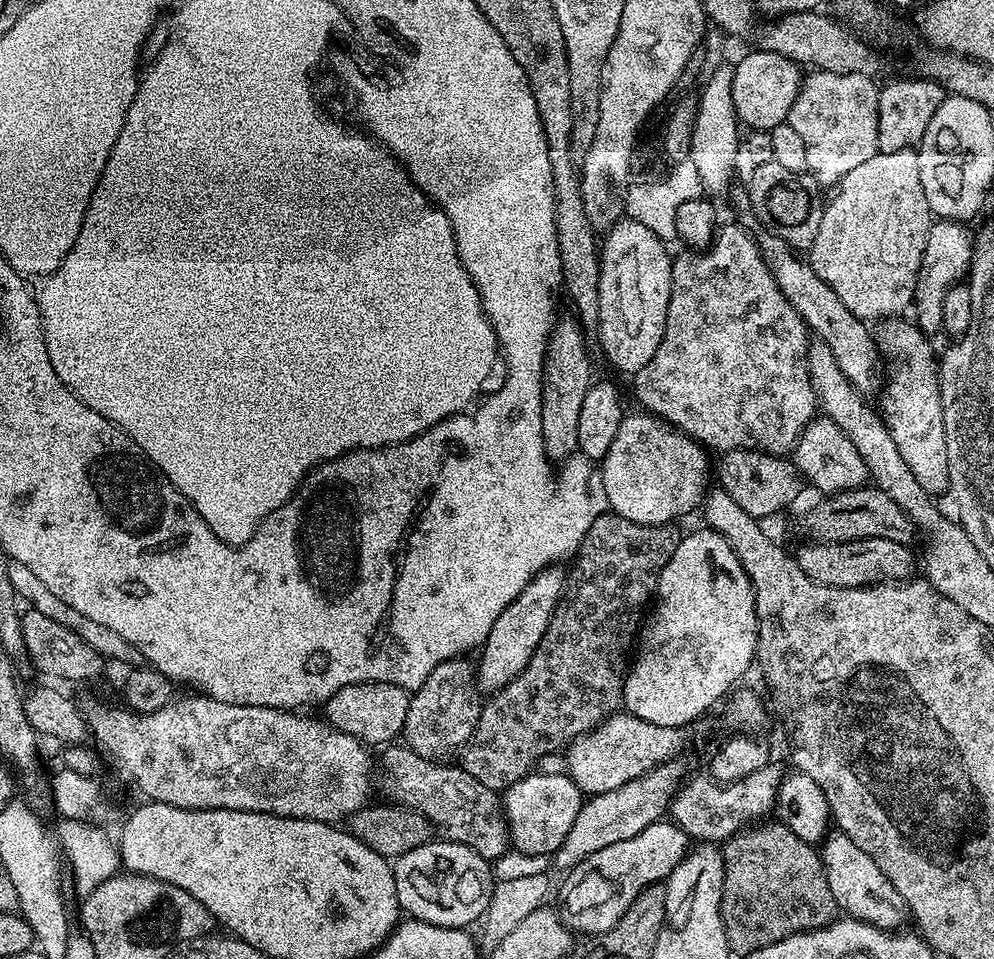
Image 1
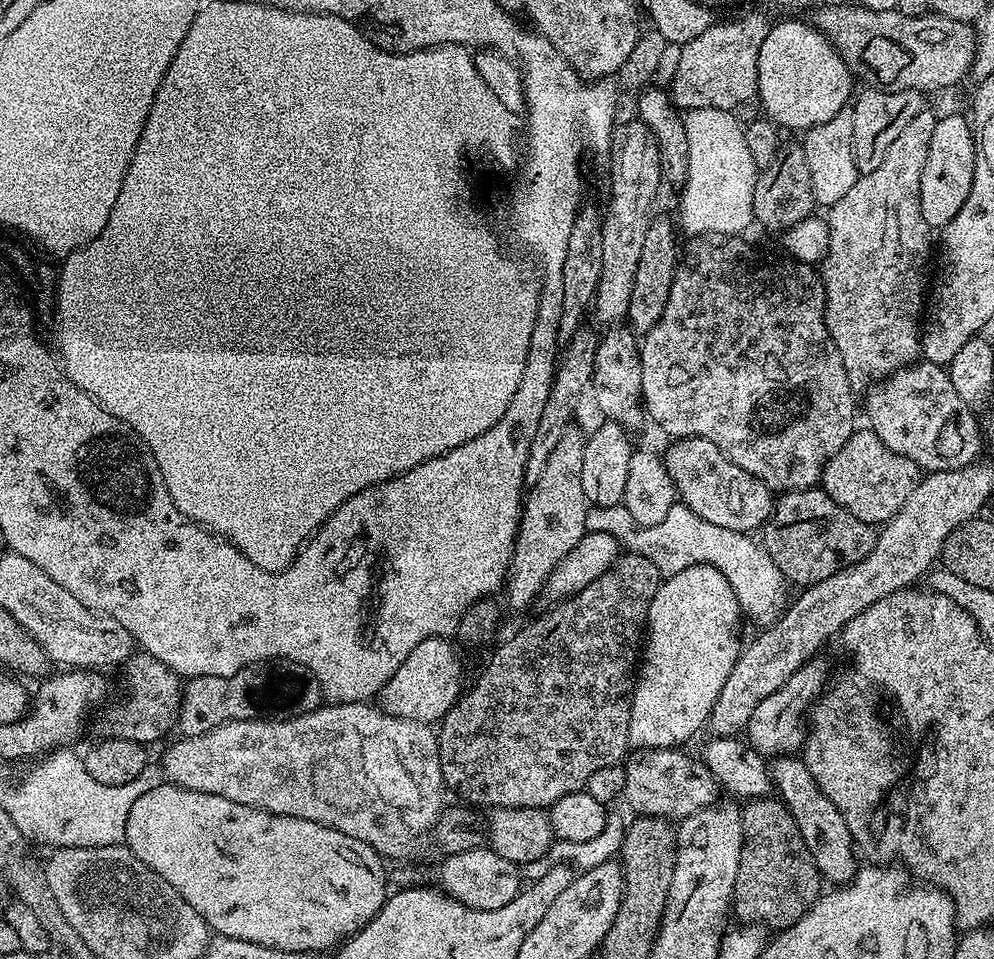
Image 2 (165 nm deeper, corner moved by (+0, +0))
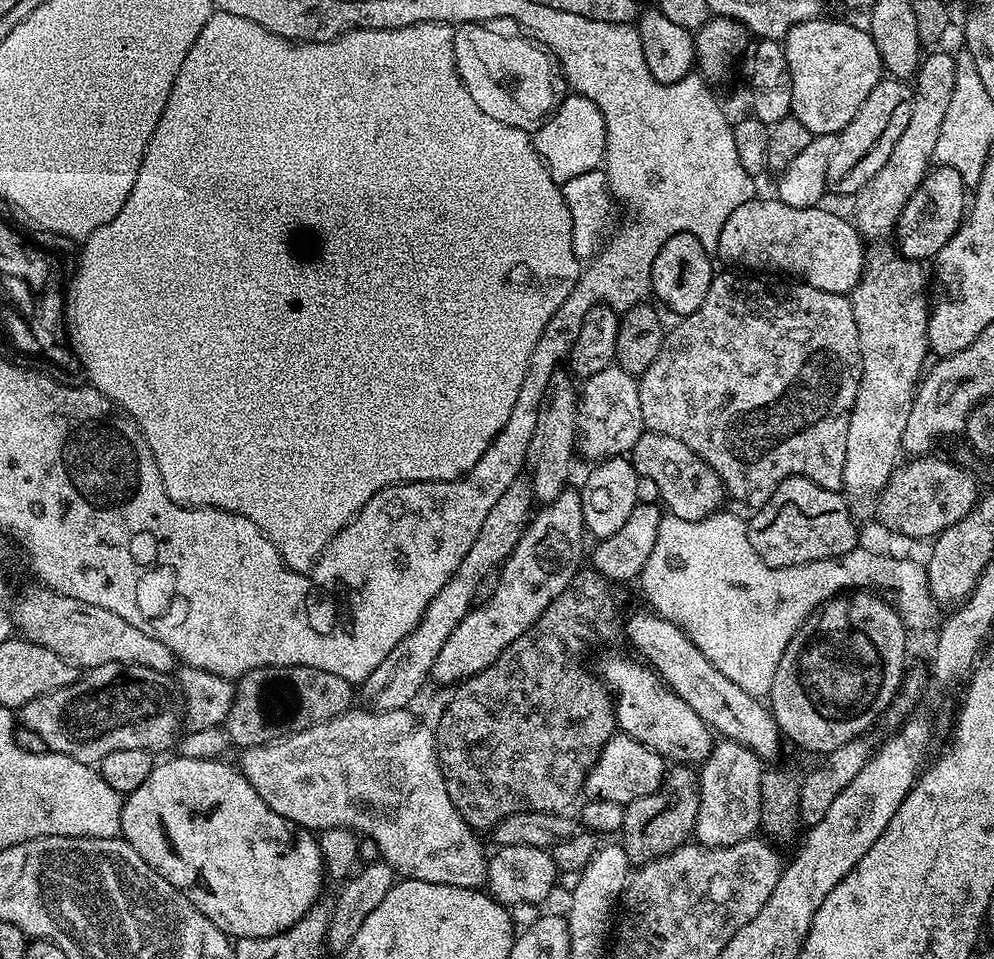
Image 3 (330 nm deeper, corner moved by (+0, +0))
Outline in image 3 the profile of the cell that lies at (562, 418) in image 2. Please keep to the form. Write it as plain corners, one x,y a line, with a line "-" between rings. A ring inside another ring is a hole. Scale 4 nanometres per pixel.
527,479
510,482
506,494
502,494
502,498
498,498
498,503
491,508
490,514
486,514
482,530
478,530
478,538
474,538
466,558
462,558
450,582
446,582
446,586
442,586
442,590
434,594
430,606
426,608
426,614
420,619
420,625
410,634
406,634
406,638
402,638
402,642
398,642
398,646
394,646
394,650
390,650
390,654
382,658
382,663
375,668
374,674
364,680
358,696
368,703
365,705
371,711
389,712
408,708
423,684
429,683
434,658
438,658
438,650
442,650
446,638
450,638
452,631
473,607
472,599
474,590
478,590
478,582
482,582
483,576
490,574
490,570
500,568
514,550
514,546
518,546
522,534
528,528
528,521
534,515
532,504
534,505
532,486

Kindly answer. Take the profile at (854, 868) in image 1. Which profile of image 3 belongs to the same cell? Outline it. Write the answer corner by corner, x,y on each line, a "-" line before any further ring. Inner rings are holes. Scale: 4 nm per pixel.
645,608
645,610
636,611
629,618
627,615
624,622
624,634
625,637
628,636
631,644
641,653
638,654
649,664
649,667
672,689
674,694
678,694
678,698
682,702
686,702
690,706
690,710
694,710
694,714
698,714
698,718
702,718
704,724
715,729
723,739
733,740
742,746
746,746
751,752
756,753
761,761
775,761
772,759
780,752
782,733
780,727
776,725
776,719
772,716
769,705
763,699
751,696
749,692
742,690
742,686
738,686
738,682
730,682
730,678
727,678
726,674
722,674
694,646
692,640
683,632
683,629
677,627
671,620

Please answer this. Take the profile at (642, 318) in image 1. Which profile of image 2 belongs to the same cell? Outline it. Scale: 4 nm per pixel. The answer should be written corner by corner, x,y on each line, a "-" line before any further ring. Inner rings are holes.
612,326
605,336
599,337
600,345
594,354
594,374
590,385
590,396
596,399
601,417
619,424
625,430
633,430
645,423
646,413
642,407
640,387
642,386
642,366
640,365
640,345
631,328

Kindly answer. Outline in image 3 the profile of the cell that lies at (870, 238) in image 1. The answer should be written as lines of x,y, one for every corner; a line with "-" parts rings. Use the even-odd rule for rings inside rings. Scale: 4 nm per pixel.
932,50
932,52
923,57
920,62
920,68
917,70
914,77
914,91
912,97
914,98
914,107
910,109
910,122
906,126
906,130
902,130
902,138
898,138
898,146
894,146
894,150
890,150
890,158
886,158
886,166
882,166
882,170
878,170
878,174
874,174
874,178
870,178
870,182
866,182
866,186
862,186
862,190
857,192
854,197
856,203
856,216
854,215
854,223
856,229
860,231
860,235
864,237
865,241
872,240
876,245
871,245
870,251
867,253
864,262
864,273
860,275
860,281
857,282
856,287
850,293
852,301
852,309
854,310
854,322
858,326
858,346
860,347
860,385
858,386
858,394
854,398
854,406
850,414
850,426
846,430
846,462
842,470
842,478
844,479
842,485
843,495
848,501
848,506
852,510
853,517
857,521
873,519
874,513
878,508
878,497
883,488
888,485
888,479
898,467
898,461
902,456
902,449
900,443
902,442
902,430
906,430
906,418
910,418
910,406
912,399
916,396
916,389
922,379
922,373
925,371
926,363
924,359
929,359
930,349
928,346
928,317
930,315
930,280
924,277
925,265
919,260
907,260
905,256
901,256
899,251
891,243
880,244
883,240
891,241
893,239
896,223
902,214
902,210
906,206
906,202
914,194
914,190
918,190
918,186
924,181
925,174
930,170
930,165
933,163
932,155
934,154
934,146
938,146
938,133
942,130
942,118
946,118
946,106
950,106
950,98
954,95
954,76
956,74
956,57
950,51
936,52
940,50

